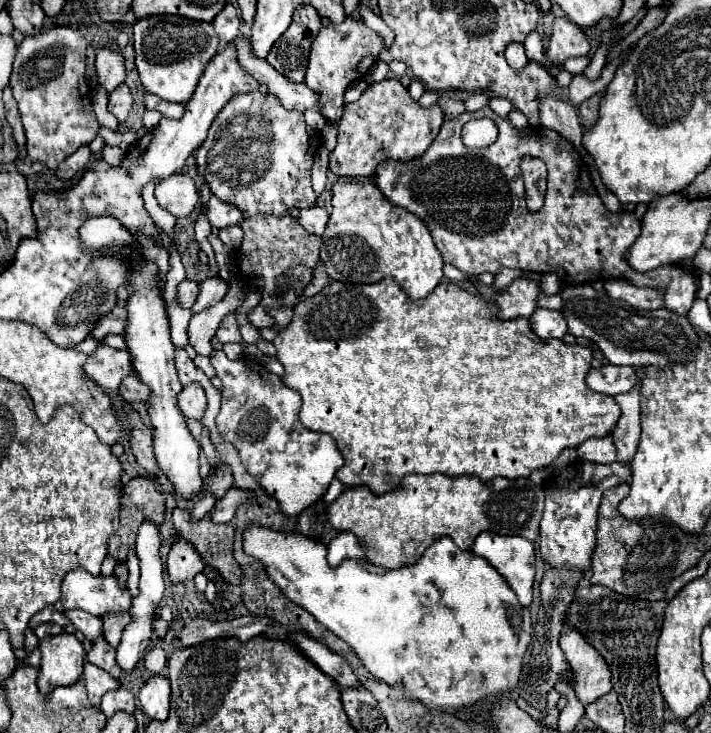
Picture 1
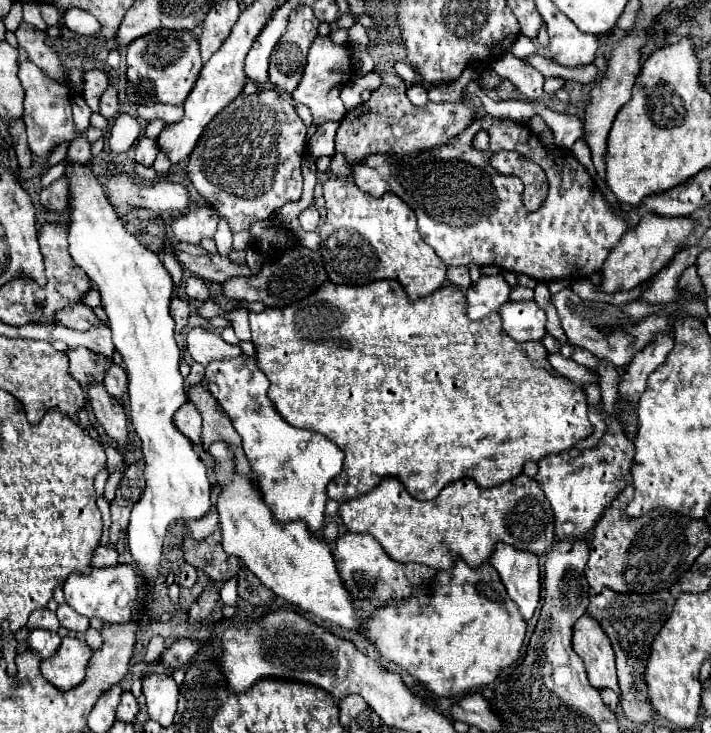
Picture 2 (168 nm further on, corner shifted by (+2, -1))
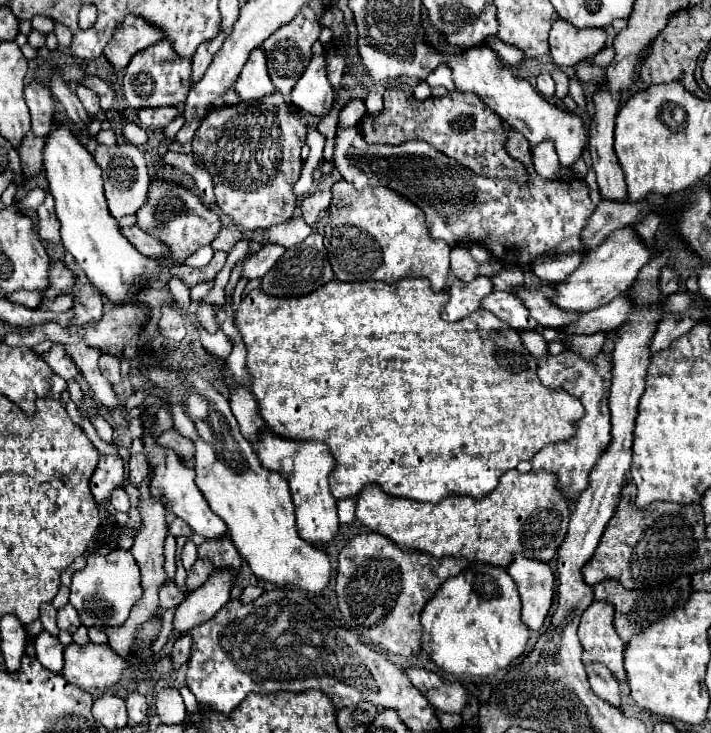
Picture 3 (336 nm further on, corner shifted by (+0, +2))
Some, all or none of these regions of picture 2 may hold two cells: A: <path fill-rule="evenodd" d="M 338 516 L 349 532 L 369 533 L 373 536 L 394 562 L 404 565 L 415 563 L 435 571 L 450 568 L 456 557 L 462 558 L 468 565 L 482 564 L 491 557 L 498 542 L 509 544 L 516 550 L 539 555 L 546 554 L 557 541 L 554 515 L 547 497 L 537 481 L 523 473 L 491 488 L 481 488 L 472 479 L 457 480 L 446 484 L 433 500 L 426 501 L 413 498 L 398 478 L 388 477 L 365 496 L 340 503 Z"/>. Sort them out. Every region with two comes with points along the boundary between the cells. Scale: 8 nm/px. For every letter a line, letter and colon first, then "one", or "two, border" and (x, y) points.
A: one

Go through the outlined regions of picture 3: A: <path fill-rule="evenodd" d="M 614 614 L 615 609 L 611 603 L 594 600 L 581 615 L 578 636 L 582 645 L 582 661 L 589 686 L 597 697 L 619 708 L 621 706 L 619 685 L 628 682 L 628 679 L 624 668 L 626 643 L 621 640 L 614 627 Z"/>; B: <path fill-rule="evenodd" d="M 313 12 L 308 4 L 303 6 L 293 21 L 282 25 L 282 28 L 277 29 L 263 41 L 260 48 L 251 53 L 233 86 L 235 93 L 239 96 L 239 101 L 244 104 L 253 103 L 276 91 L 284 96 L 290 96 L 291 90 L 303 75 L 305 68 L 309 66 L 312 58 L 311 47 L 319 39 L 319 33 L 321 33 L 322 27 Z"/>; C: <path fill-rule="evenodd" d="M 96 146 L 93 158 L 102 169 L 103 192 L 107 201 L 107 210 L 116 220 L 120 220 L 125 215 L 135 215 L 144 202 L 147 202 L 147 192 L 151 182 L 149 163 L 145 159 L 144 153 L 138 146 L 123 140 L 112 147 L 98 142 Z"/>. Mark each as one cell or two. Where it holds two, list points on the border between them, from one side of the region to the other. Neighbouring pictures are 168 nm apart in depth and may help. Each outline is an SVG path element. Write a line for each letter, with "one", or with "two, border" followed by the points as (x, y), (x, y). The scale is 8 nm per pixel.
A: two, border (584, 664), (588, 661), (604, 664), (614, 678), (620, 682)
B: two, border (260, 48), (266, 60), (266, 69), (271, 84), (276, 90)
C: one

